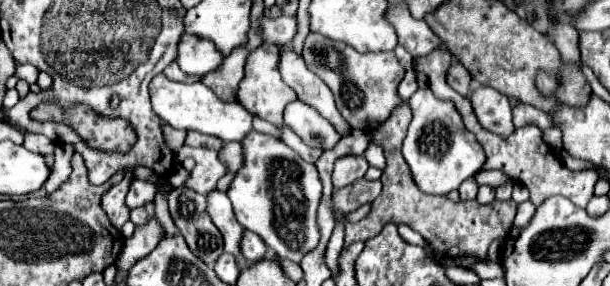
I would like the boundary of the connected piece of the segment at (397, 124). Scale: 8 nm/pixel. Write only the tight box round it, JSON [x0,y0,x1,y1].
[345,104,517,260]

